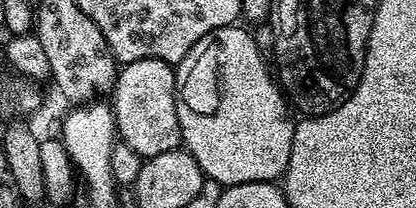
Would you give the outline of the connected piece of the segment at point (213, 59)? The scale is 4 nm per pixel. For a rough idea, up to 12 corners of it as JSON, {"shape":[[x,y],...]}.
{"shape":[[253,34],[177,64],[185,150],[223,188],[285,176],[296,123]]}

